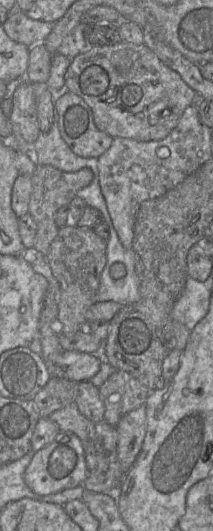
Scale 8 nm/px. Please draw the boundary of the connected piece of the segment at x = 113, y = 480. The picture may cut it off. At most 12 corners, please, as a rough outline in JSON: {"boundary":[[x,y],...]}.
{"boundary":[[71,403],[49,419],[83,445],[85,490],[113,493],[125,474],[117,430]]}

